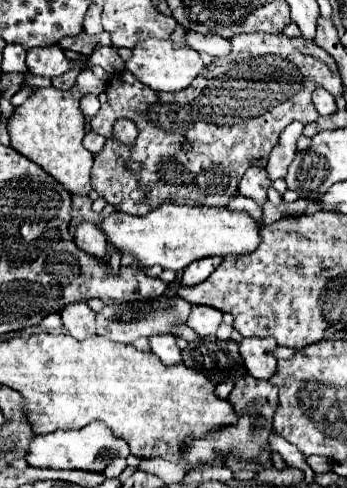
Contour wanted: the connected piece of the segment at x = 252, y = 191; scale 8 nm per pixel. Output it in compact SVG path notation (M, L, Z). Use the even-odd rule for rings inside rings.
M261 167L247 169L247 173L239 181L239 193L245 197L251 197L259 205L263 205L267 201L267 187L269 187L269 179L267 179L265 169L261 169Z

